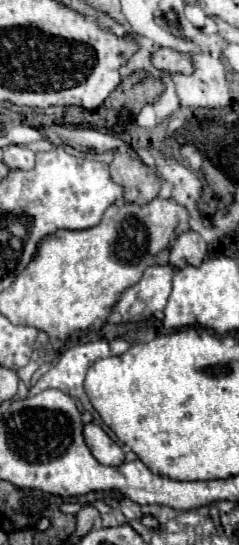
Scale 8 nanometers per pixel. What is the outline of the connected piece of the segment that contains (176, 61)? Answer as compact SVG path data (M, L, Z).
M160 48L158 52L154 52L152 64L160 70L166 70L166 72L180 72L180 74L194 72L190 56L178 52L178 50L172 50L172 48Z

